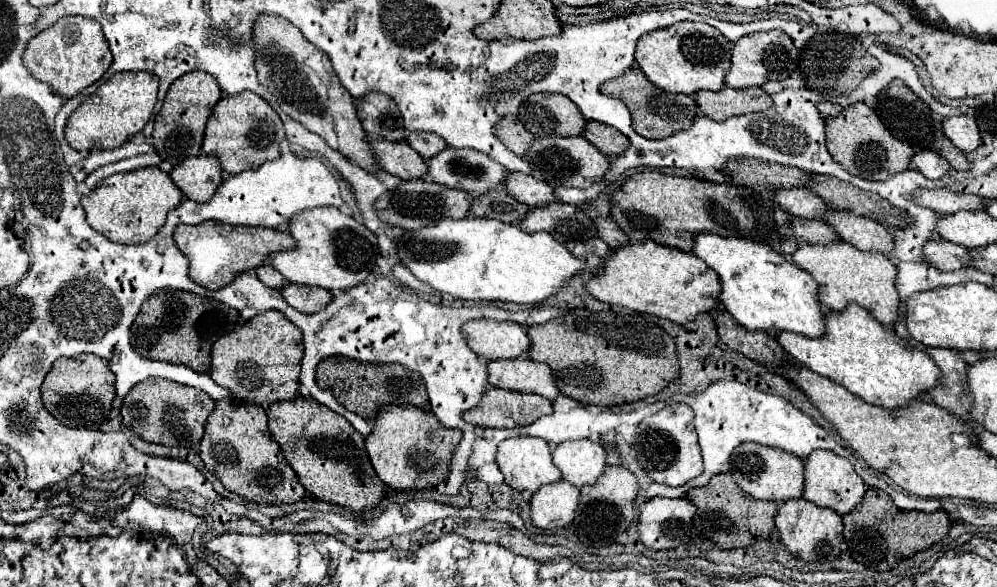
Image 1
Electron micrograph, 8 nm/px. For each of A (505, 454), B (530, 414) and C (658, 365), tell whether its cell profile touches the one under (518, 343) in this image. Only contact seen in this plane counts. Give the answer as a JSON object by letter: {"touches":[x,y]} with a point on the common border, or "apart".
{"A":"apart","B":"apart","C":{"touches":[530,340]}}

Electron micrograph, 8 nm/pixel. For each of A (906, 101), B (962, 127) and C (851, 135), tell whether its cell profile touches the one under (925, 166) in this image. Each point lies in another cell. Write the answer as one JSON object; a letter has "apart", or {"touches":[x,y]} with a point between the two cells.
{"A":{"touches":[936,153]},"B":"apart","C":{"touches":[910,159]}}

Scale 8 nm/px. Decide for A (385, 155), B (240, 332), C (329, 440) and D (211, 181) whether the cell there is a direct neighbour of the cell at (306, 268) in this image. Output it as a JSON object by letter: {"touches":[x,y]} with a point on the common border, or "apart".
{"A":"apart","B":"apart","C":"apart","D":"apart"}

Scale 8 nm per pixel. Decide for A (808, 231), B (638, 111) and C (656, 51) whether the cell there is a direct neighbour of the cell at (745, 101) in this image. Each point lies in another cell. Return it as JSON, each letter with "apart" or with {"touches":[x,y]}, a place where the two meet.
{"A":"apart","B":{"touches":[697,104]},"C":{"touches":[710,90]}}

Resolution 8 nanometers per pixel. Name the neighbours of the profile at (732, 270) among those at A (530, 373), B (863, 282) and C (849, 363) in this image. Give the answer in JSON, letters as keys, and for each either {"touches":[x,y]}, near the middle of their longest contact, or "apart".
{"A":"apart","B":{"touches":[814,281]},"C":{"touches":[806,335]}}

